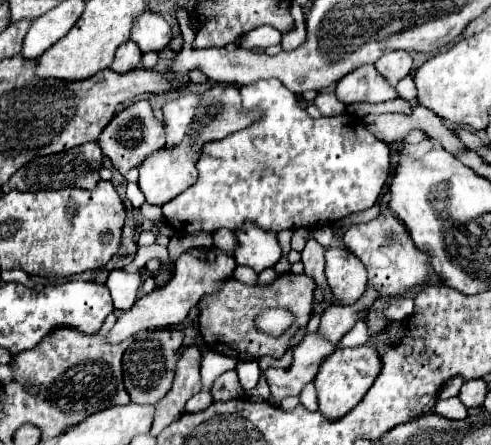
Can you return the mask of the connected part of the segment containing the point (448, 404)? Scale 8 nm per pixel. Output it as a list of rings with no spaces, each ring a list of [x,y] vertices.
[[[459,398],[439,400],[437,406],[435,406],[435,412],[445,416],[445,418],[451,418],[451,420],[461,420],[461,418],[467,416],[467,408],[465,408],[465,404]]]

